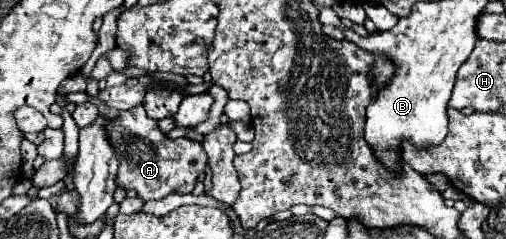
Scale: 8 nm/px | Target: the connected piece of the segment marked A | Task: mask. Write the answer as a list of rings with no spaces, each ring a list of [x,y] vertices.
[[[144,106],[118,112],[118,116],[110,118],[110,122],[106,124],[106,132],[110,144],[114,146],[114,152],[120,158],[116,184],[124,190],[136,190],[136,194],[144,202],[162,200],[174,192],[192,192],[198,176],[206,170],[206,152],[202,150],[200,142],[190,138],[170,140],[158,128],[158,120],[148,118]]]

